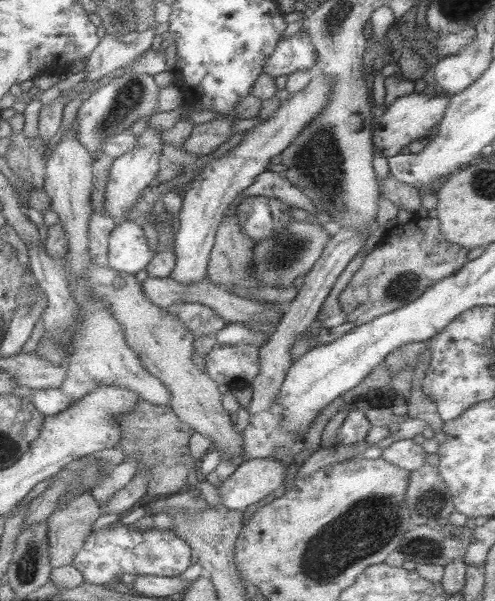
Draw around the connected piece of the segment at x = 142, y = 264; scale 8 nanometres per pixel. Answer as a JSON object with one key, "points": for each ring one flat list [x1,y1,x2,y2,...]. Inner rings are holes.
{"points":[[139,220,117,224,109,245,109,266,112,269,135,274,140,269,146,270,154,257,156,253,148,245]]}

